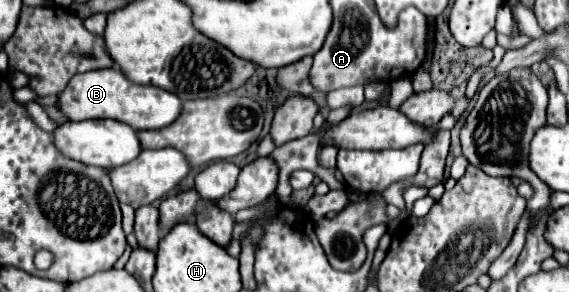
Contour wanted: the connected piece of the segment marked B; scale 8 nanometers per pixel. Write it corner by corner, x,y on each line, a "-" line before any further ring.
118,68
90,70
74,76
68,90
60,94
60,108
70,120
92,120
92,118
114,118
130,124
134,130
158,130
170,126
182,112
182,102
176,94
156,86
140,86
130,82

